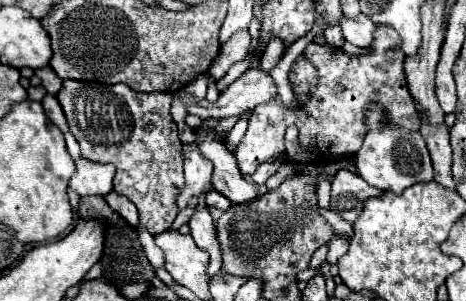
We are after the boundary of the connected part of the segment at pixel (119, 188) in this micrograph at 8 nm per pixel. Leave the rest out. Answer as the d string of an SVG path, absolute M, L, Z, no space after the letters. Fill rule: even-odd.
M64 80L56 98L66 114L70 132L82 148L82 156L92 162L114 164L114 190L136 204L140 224L150 234L168 230L176 220L176 198L184 188L182 142L178 138L178 126L170 116L172 96L166 92L142 94L126 84L108 86Z

